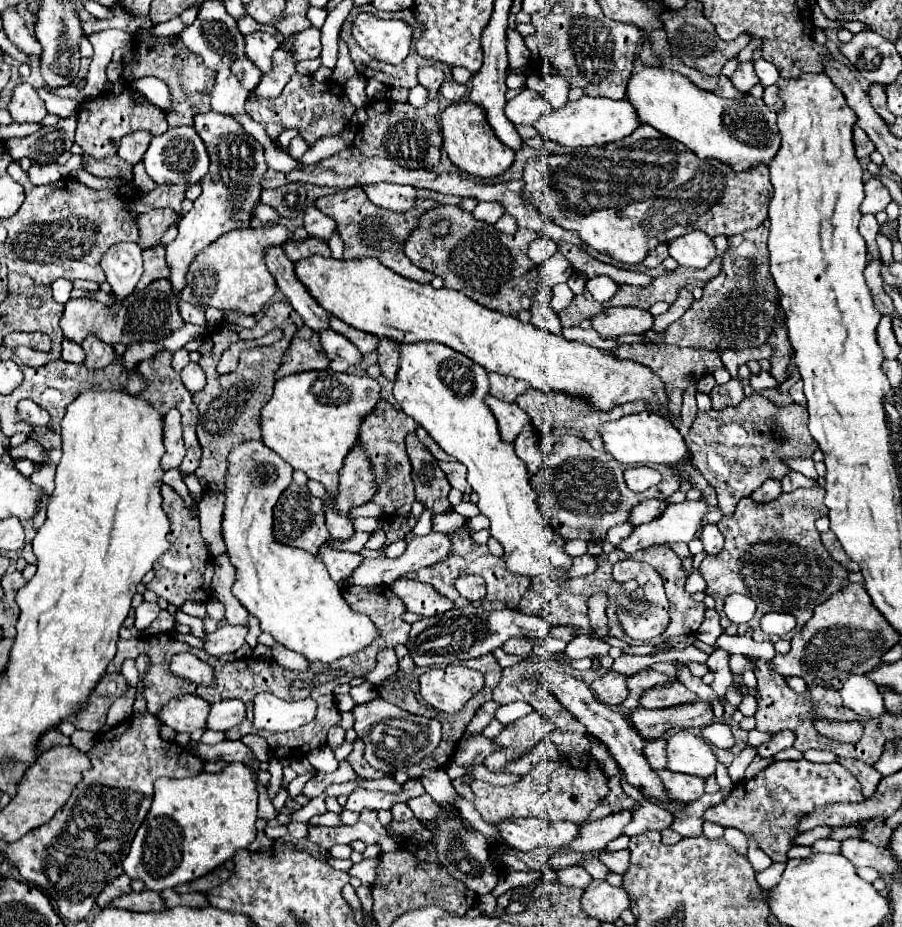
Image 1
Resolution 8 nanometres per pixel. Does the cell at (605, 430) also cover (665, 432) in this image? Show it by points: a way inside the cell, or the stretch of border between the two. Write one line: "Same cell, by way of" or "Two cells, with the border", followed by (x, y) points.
Same cell, by way of (621, 428)

